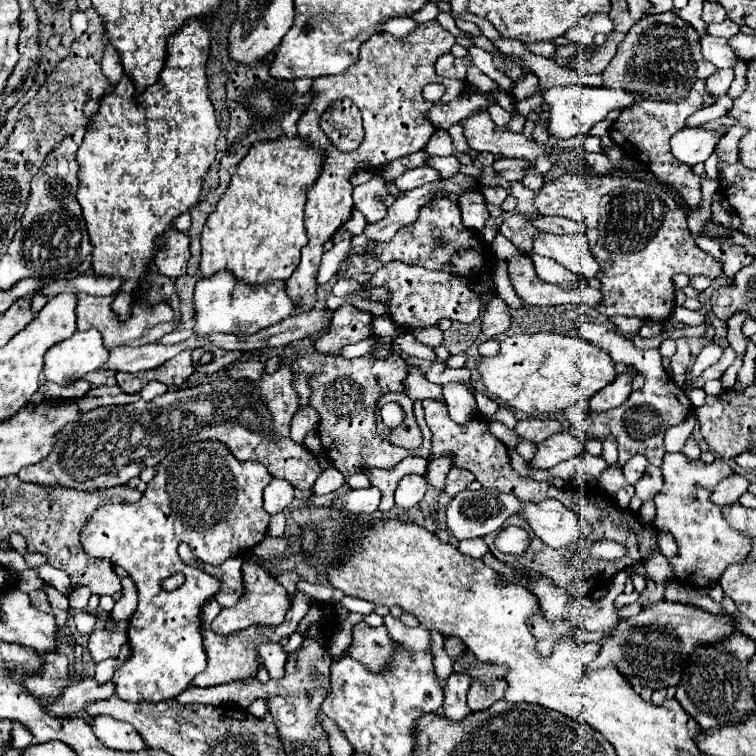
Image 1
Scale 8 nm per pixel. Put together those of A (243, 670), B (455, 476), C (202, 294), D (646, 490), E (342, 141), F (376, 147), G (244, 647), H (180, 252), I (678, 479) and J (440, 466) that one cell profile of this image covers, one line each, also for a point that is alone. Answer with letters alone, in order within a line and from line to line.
A G
B
C
D
E
F
H
I
J

